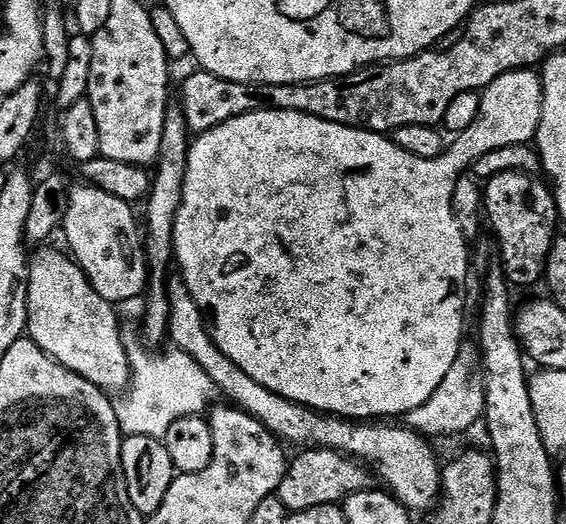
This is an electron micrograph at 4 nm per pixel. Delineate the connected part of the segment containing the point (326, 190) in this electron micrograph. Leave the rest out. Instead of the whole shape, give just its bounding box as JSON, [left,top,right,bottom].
[173,69,543,421]

